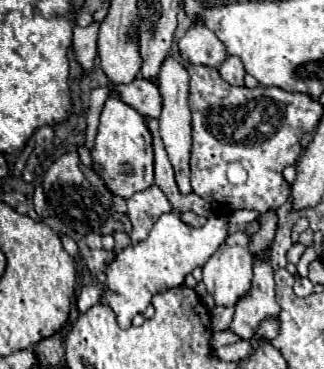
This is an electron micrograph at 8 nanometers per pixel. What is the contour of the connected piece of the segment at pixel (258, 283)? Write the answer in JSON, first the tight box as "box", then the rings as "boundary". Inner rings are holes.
{"box":[231,250,281,340],"boundary":[[[265,250],[255,256],[251,290],[239,298],[235,316],[231,322],[231,330],[243,340],[249,340],[259,328],[259,322],[265,316],[277,316],[279,310],[281,308],[275,300],[273,266],[269,260],[269,250]]]}

